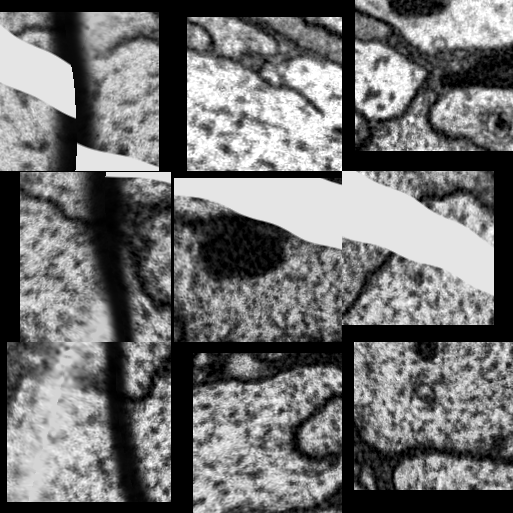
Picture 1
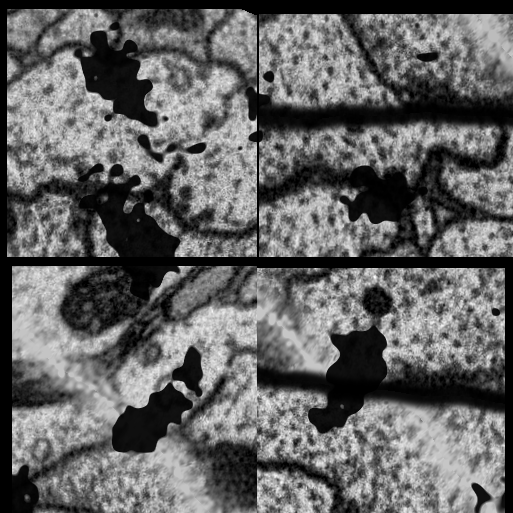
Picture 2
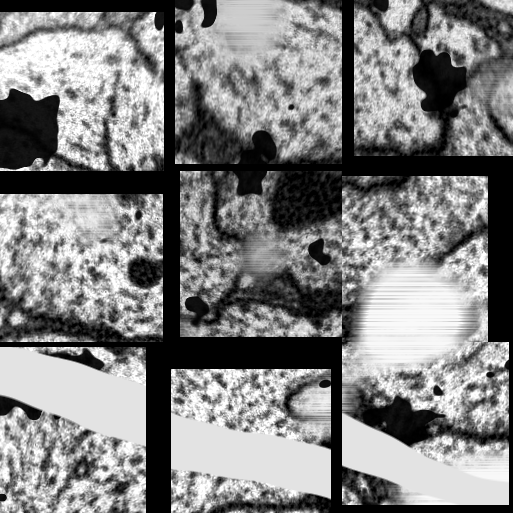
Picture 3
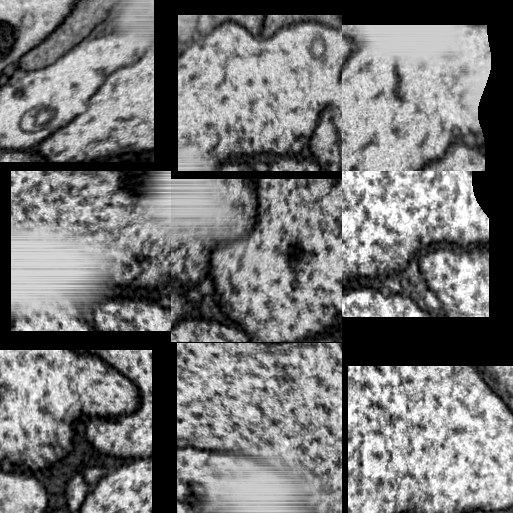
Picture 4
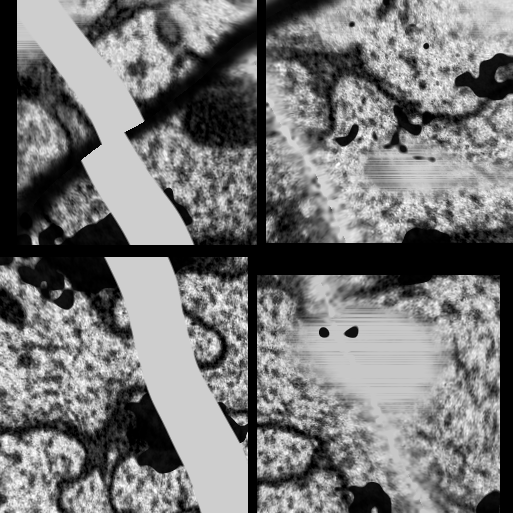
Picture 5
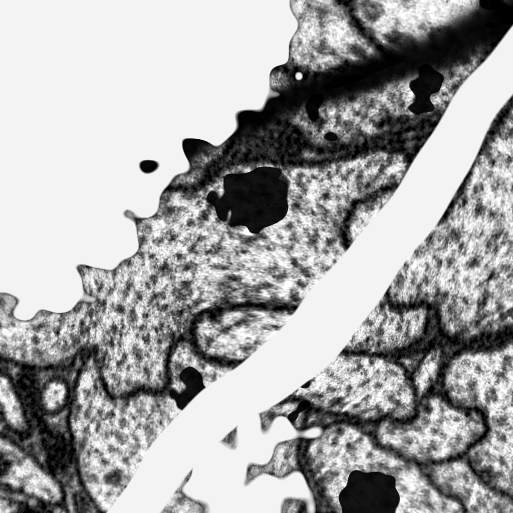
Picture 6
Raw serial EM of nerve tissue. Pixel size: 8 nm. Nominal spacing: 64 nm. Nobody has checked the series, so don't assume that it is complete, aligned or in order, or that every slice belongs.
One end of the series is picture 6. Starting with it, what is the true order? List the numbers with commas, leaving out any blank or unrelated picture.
6, 2, 4, 1, 5, 3

